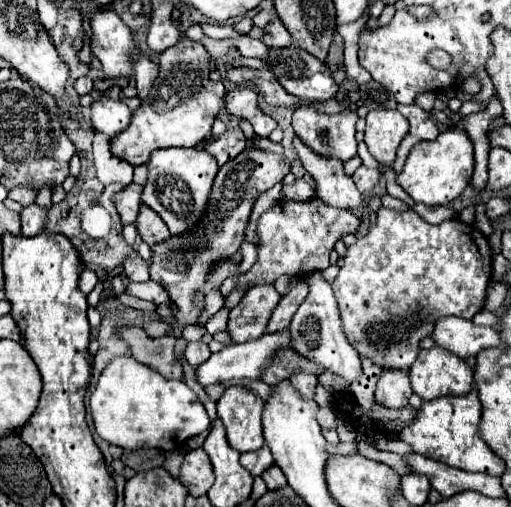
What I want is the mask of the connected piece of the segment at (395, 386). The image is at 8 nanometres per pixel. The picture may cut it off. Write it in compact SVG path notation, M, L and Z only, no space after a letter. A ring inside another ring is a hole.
M383 370L381 378L377 382L375 400L379 404L385 404L389 408L401 408L409 402L409 396L413 394L409 384L407 370Z

